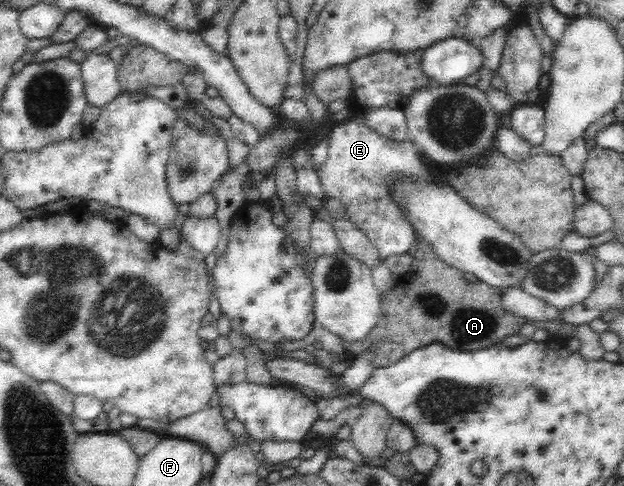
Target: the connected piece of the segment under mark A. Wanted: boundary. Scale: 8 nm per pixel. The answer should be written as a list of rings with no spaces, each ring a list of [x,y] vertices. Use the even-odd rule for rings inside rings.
[[[418,239],[417,251],[413,258],[410,271],[397,277],[394,286],[381,295],[381,316],[372,331],[364,339],[341,343],[347,356],[354,359],[375,347],[375,352],[371,355],[371,364],[377,368],[396,363],[411,351],[429,346],[436,341],[450,349],[474,351],[500,343],[504,337],[518,333],[520,327],[528,321],[528,318],[516,317],[502,307],[501,291],[498,288],[488,286],[480,280],[476,282],[467,280],[464,272],[440,259],[425,239]]]

